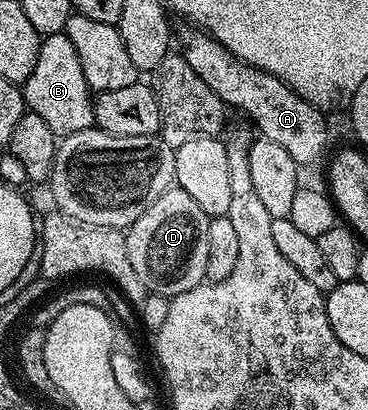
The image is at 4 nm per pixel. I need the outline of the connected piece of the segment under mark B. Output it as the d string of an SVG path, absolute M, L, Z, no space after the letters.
M49 34L41 41L34 72L23 82L22 93L27 109L42 116L50 132L57 136L93 129L94 94L88 89L86 76L82 76L82 60L78 60L78 52L74 52L74 44L70 44L67 34Z

